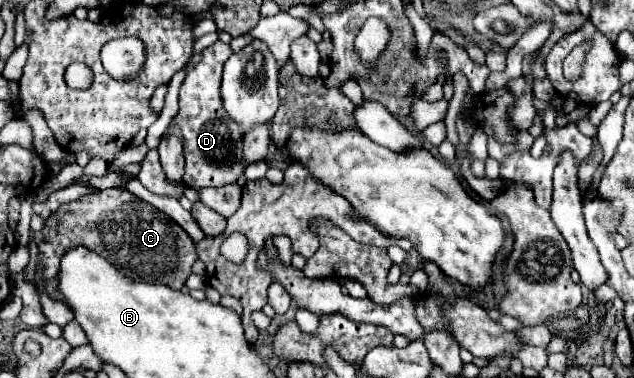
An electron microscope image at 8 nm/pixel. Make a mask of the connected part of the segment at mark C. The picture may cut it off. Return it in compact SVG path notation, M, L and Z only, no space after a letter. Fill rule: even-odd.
M113 188L61 204L57 212L47 218L45 228L35 234L35 242L43 254L45 286L51 298L55 298L55 274L59 272L59 258L63 256L63 250L77 244L95 250L129 278L167 284L175 290L185 286L191 266L197 260L195 242L177 222L155 210L151 204L135 198L127 190Z

